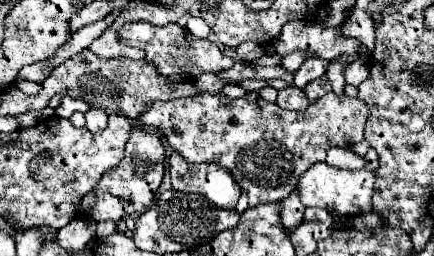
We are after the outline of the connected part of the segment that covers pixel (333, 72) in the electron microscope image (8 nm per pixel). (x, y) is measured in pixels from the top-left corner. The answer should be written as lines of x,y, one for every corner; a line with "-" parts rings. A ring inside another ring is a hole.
338,57
338,59
332,59
330,65
328,65
328,71
326,71
326,77
330,79
332,87
334,87
334,93
344,93
344,67
346,67
346,59
348,57

